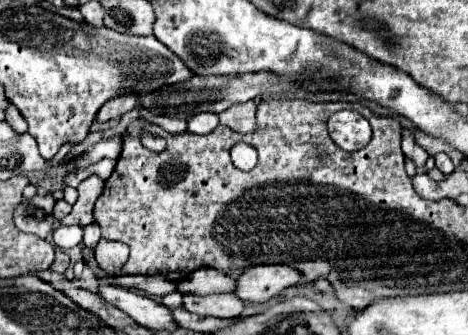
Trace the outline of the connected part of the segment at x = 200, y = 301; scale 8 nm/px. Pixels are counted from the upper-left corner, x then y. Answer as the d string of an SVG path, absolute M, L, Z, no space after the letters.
M184 293L184 309L196 315L210 315L210 317L222 317L222 319L234 319L242 315L242 299L238 299L234 293L222 293L222 295L194 295Z

